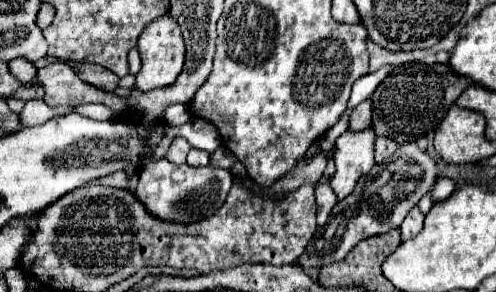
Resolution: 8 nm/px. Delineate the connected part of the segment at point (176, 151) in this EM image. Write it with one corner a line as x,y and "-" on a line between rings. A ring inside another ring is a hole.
176,137
172,141
172,145
170,145
170,149
166,151
166,159
170,163
174,163
174,165
182,165
182,163
186,163
188,151
190,151
190,143
186,139
182,139
182,137

